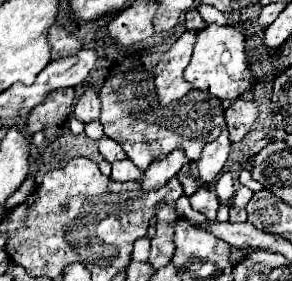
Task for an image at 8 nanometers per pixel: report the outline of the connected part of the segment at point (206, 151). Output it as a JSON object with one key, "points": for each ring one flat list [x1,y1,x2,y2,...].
{"points":[[225,132,215,142,207,144,207,148,203,148,201,158,197,160,199,180,203,184,215,184,215,180,219,178,219,174,227,162,229,150,231,150,231,142]]}

